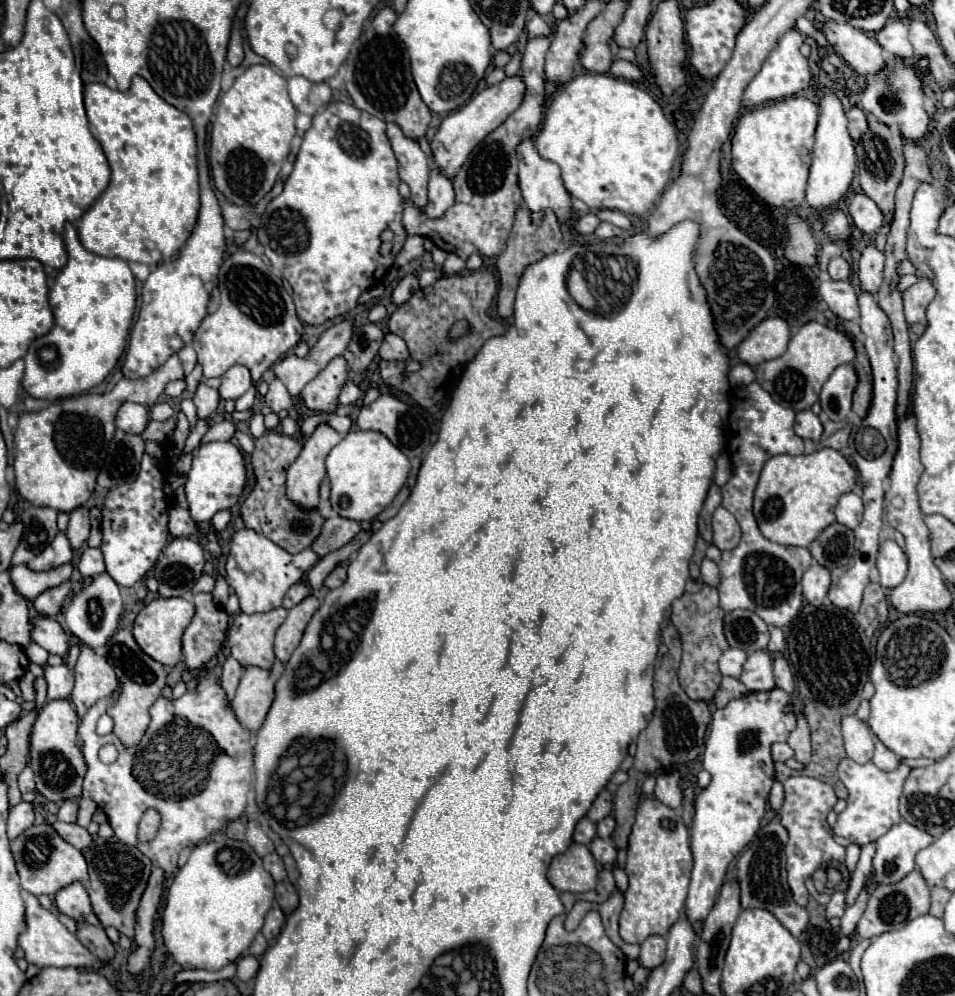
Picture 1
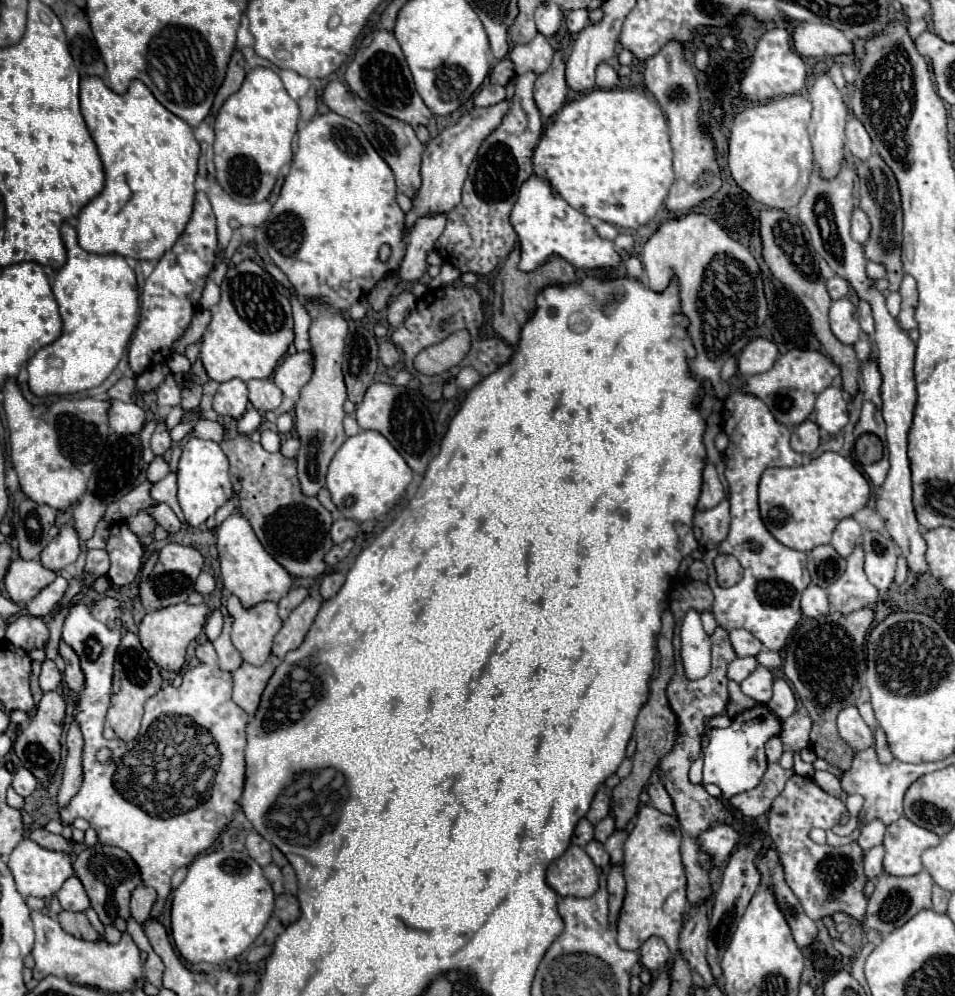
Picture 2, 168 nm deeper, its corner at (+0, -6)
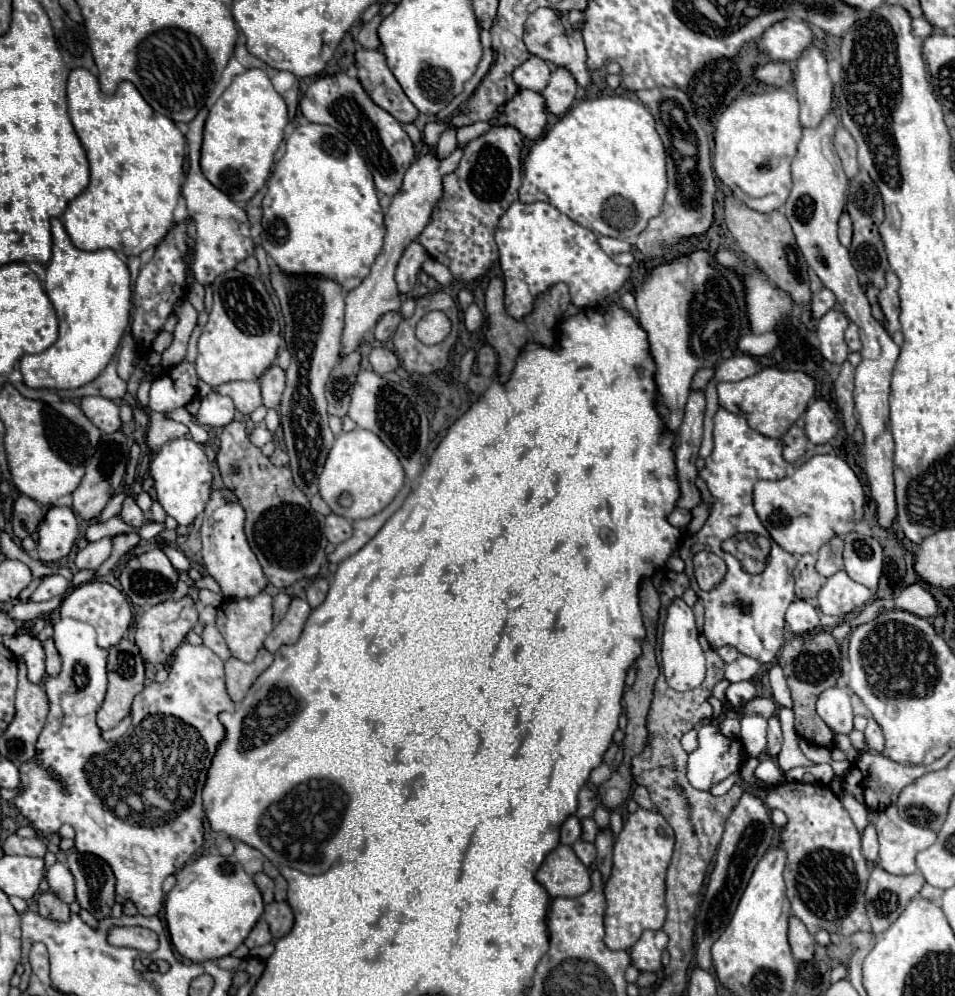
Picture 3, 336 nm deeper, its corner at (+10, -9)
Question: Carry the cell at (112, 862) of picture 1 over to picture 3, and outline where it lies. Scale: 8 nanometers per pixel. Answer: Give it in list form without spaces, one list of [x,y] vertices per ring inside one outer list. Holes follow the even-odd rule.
[[[73,850],[67,856],[67,868],[77,884],[77,902],[97,920],[109,918],[115,904],[115,874],[111,866],[95,856]]]

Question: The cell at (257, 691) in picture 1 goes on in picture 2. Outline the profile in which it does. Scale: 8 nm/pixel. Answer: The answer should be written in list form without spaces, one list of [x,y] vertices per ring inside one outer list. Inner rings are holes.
[[[275,657],[267,659],[263,665],[255,667],[249,663],[243,663],[235,673],[233,673],[233,701],[245,709],[245,713],[253,715],[259,707],[261,693],[271,679],[273,671],[277,669],[279,661]]]

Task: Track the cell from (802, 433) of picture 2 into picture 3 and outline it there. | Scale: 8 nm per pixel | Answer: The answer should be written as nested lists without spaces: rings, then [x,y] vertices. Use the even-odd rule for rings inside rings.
[[[793,426],[793,428],[785,434],[783,444],[785,444],[785,446],[783,446],[783,458],[785,458],[787,462],[795,462],[795,460],[799,460],[799,458],[805,454],[807,436],[805,436],[805,432],[803,432],[801,428]]]

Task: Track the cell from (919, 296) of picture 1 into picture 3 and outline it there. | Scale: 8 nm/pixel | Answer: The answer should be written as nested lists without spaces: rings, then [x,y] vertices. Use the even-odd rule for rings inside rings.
[[[887,272],[887,286],[879,292],[879,304],[883,308],[883,314],[887,318],[887,332],[893,334],[897,330],[901,330],[901,322],[899,322],[899,278],[893,272]]]

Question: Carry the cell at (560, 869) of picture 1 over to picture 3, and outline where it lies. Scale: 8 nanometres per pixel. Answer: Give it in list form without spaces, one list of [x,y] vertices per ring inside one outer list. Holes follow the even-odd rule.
[[[559,844],[553,852],[547,854],[535,878],[549,892],[551,898],[577,898],[591,888],[589,868],[579,862],[571,846],[563,844]]]

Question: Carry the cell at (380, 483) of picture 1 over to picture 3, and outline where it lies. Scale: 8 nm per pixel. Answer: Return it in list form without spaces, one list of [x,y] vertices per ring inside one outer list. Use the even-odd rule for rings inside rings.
[[[357,428],[353,432],[341,434],[335,440],[319,476],[319,494],[329,504],[333,514],[359,520],[381,512],[403,488],[403,482],[405,472],[395,454],[383,446],[377,434]]]

